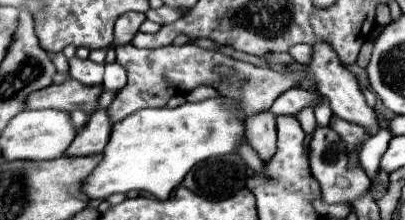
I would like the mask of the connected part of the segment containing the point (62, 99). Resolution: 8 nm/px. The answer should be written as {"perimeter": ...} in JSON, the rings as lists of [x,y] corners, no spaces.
{"perimeter":[[[69,79],[61,85],[51,85],[31,93],[27,97],[27,109],[59,109],[67,113],[81,109],[83,113],[91,115],[101,93],[103,85],[83,85],[75,79]]]}

